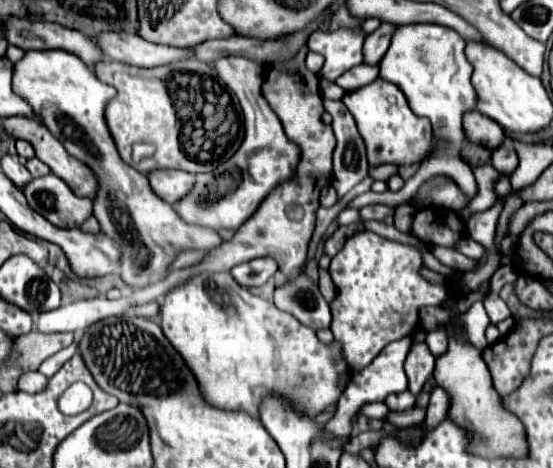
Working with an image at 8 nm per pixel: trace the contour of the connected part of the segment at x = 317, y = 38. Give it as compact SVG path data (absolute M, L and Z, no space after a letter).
M360 26L338 28L332 32L320 32L320 30L314 32L308 40L308 48L326 58L318 76L334 82L352 66L362 64L364 62L364 52L362 52L364 38L366 34L362 32Z

